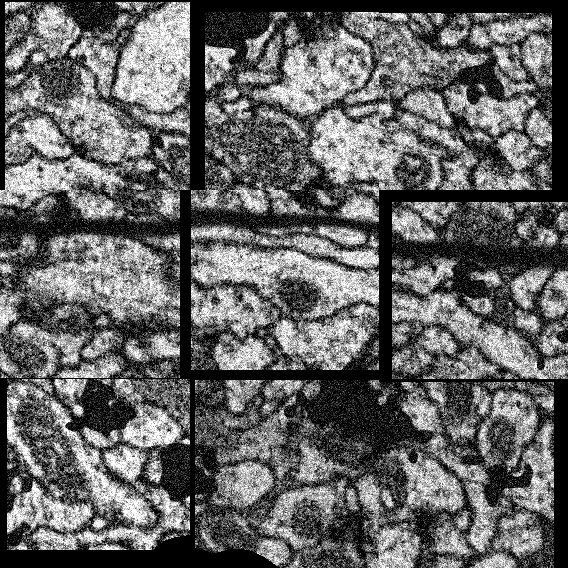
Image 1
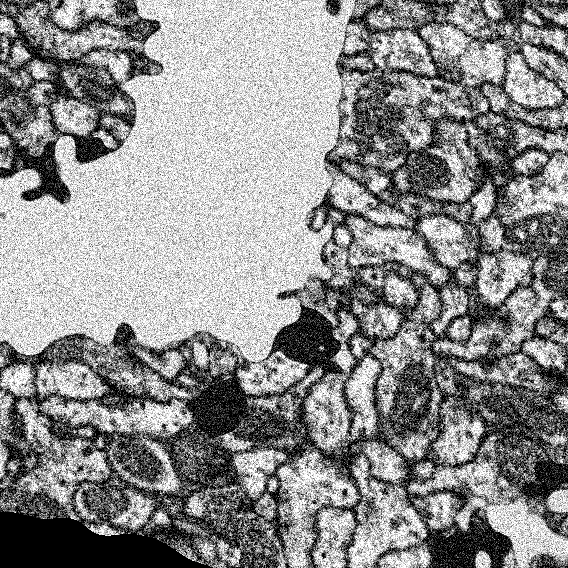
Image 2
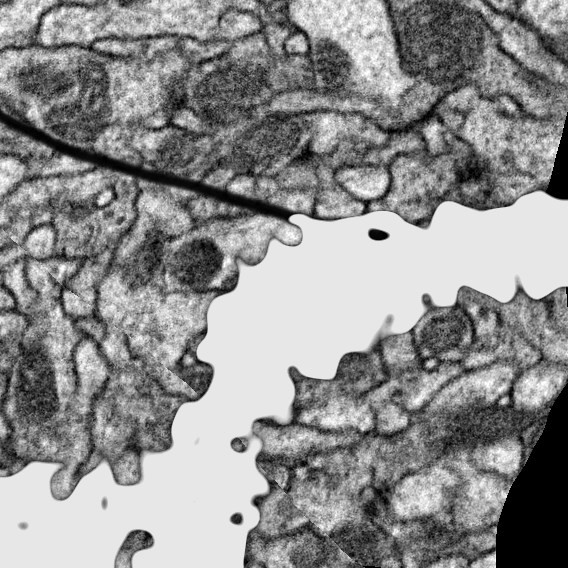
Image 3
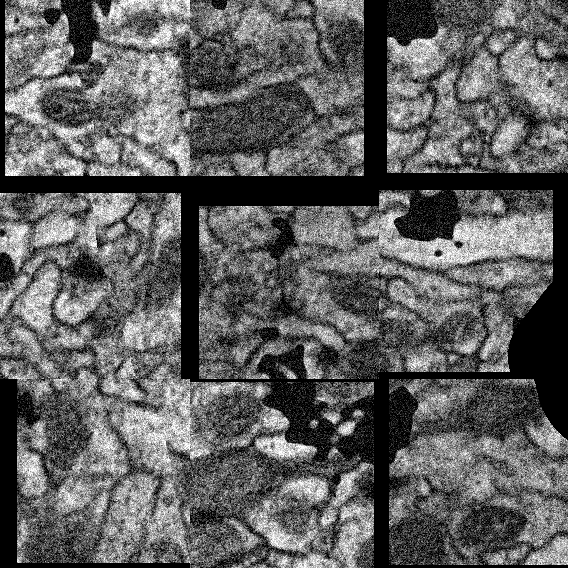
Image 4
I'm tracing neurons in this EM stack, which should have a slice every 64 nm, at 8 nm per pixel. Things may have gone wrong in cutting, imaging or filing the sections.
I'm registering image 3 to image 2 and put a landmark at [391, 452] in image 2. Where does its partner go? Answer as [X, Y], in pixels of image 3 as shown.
[48, 433]

